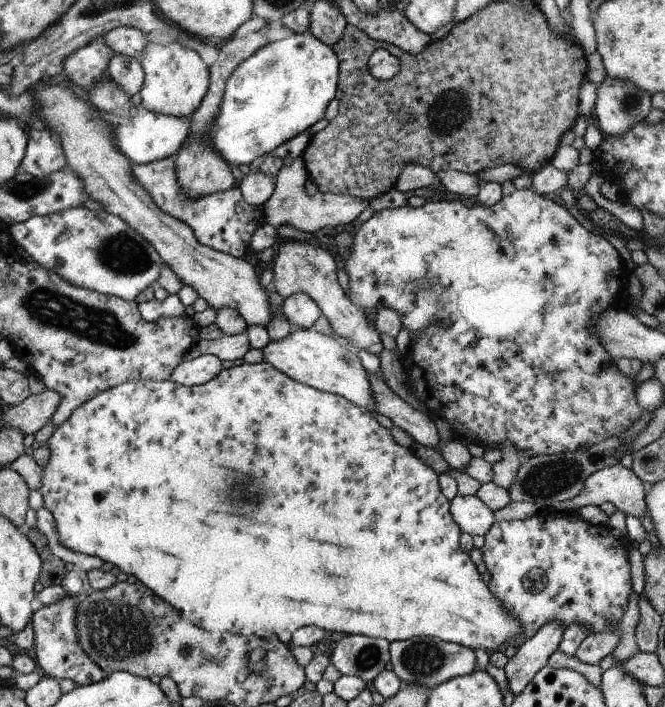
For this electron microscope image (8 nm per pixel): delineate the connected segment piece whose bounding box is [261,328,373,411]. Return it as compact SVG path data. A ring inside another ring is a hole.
M292 329L280 340L268 341L261 348L263 360L280 372L286 373L292 380L309 387L346 397L358 406L372 411L373 398L367 381L367 374L357 351L348 348L340 337L323 334L314 329Z

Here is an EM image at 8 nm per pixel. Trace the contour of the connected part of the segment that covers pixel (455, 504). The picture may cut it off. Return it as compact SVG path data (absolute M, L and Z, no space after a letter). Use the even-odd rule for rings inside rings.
M476 495L458 496L451 500L452 516L462 533L485 536L496 521L494 511Z

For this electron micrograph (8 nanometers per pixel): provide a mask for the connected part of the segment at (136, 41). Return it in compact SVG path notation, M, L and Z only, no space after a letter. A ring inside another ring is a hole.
M117 26L103 35L106 46L114 53L128 54L140 58L145 51L149 40L145 32L140 29L127 26Z

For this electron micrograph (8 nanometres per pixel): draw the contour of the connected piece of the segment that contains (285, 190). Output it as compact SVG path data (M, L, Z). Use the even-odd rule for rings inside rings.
M302 156L295 158L289 167L282 166L275 178L274 192L262 206L264 222L276 228L287 225L307 233L321 231L322 228L346 229L356 225L358 216L370 206L370 201L352 195L337 195L320 191L307 195L304 191L307 172Z

